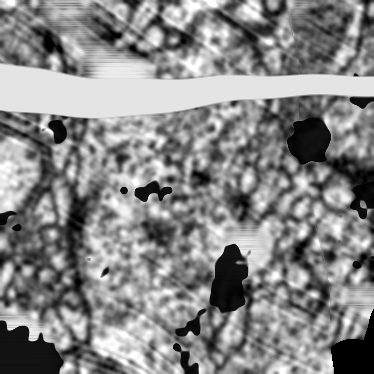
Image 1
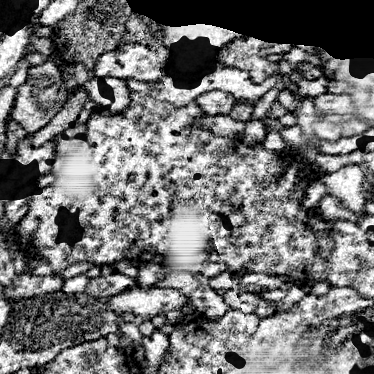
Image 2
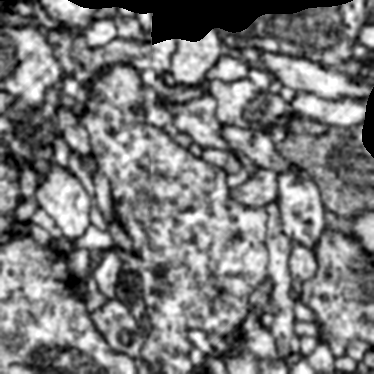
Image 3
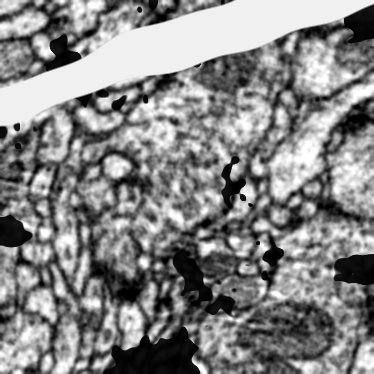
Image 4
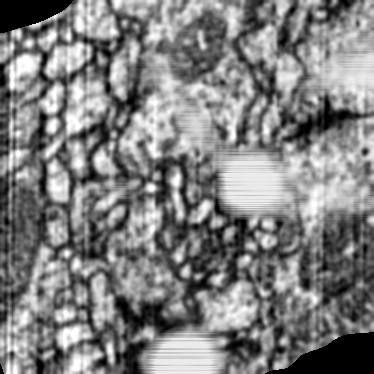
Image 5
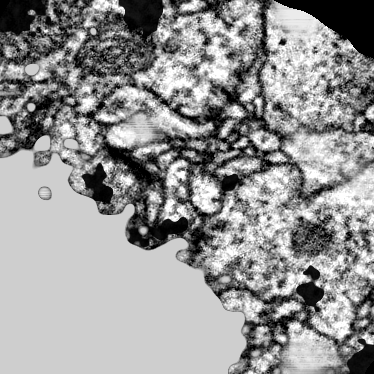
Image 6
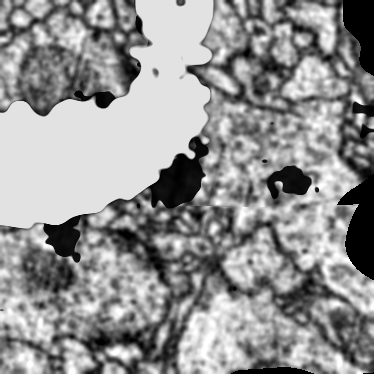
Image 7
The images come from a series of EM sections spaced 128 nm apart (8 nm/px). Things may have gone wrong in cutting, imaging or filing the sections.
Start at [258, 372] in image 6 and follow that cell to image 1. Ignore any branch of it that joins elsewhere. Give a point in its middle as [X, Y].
[103, 15]

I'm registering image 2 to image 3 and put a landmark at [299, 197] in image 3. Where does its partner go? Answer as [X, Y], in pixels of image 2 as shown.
[137, 62]

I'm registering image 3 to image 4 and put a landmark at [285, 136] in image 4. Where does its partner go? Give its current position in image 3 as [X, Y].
[69, 158]

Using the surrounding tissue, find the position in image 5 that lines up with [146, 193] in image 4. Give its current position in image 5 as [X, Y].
[159, 210]

